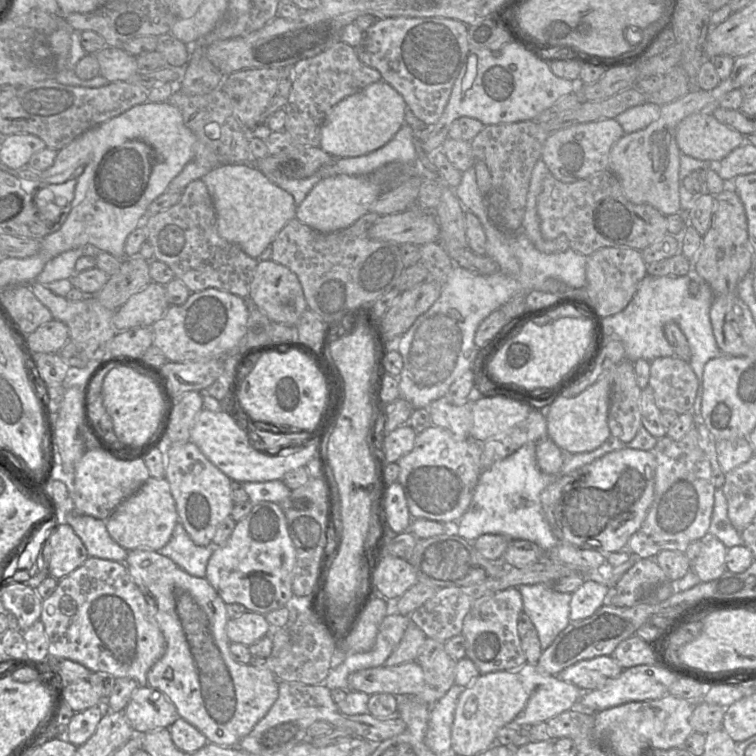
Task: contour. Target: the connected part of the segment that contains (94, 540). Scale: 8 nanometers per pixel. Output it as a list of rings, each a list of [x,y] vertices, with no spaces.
[[[73,510],[63,516],[63,523],[72,527],[90,557],[125,563],[128,551],[112,539],[105,520],[78,514]]]

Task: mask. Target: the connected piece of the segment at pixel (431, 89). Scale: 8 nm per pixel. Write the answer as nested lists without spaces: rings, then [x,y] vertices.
[[[392,17],[377,20],[355,48],[360,61],[378,70],[382,80],[404,98],[427,125],[435,125],[449,101],[453,85],[470,52],[468,26],[445,17]]]

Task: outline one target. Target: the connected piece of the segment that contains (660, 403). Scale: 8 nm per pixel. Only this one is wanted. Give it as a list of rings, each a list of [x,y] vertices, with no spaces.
[[[677,355],[650,361],[648,385],[653,389],[657,406],[679,415],[693,409],[698,379],[689,361]]]

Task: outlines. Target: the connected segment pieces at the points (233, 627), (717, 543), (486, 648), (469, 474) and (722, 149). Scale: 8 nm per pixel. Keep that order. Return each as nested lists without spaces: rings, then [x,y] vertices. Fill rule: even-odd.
[[[246,611],[235,619],[229,619],[226,625],[226,634],[230,643],[241,643],[250,646],[263,637],[269,635],[272,627],[265,615]]]
[[[708,535],[695,560],[692,562],[692,571],[701,582],[709,582],[719,578],[726,570],[726,554],[728,548],[716,537]]]
[[[510,587],[478,599],[465,616],[461,634],[466,641],[466,657],[471,659],[480,674],[501,670],[517,670],[526,662],[526,655],[518,634],[518,618],[523,611],[523,599],[516,587]]]
[[[431,425],[417,433],[413,449],[398,461],[399,475],[397,481],[403,488],[408,509],[412,519],[425,518],[452,525],[468,510],[475,487],[481,474],[480,458],[482,445],[473,440],[457,439],[450,431]]]
[[[702,110],[683,119],[676,129],[676,141],[682,154],[699,160],[720,162],[735,148],[746,142],[746,136],[720,122],[711,110]]]

